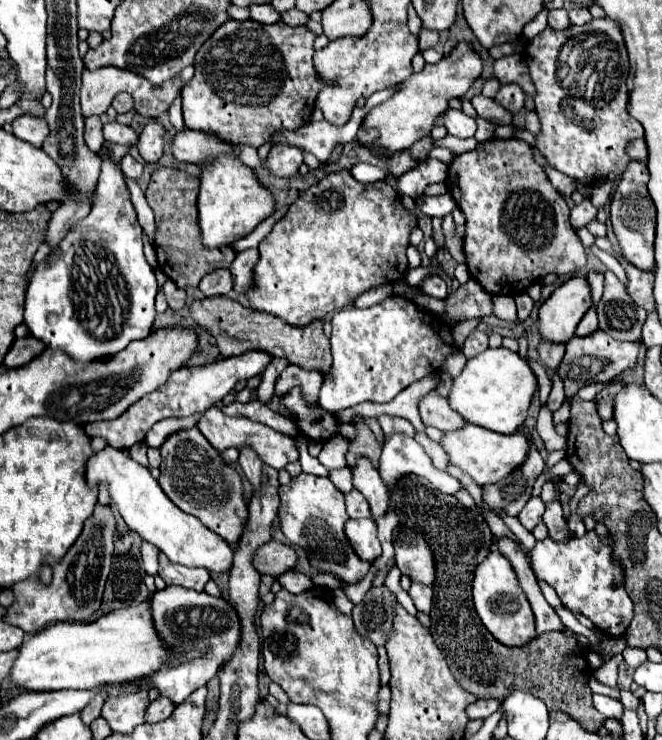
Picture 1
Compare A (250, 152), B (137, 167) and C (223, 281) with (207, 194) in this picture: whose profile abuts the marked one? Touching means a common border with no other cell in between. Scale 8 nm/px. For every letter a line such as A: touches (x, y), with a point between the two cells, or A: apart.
A: touches (245, 164)
B: apart
C: apart

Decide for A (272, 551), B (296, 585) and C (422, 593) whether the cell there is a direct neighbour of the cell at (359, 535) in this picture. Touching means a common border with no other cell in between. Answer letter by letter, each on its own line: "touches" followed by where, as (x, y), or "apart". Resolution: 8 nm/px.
A: apart
B: apart
C: apart

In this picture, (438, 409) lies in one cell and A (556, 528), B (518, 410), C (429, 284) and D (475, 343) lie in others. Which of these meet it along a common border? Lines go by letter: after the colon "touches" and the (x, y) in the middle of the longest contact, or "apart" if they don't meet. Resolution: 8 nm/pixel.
A: apart
B: touches (455, 411)
C: apart
D: apart

